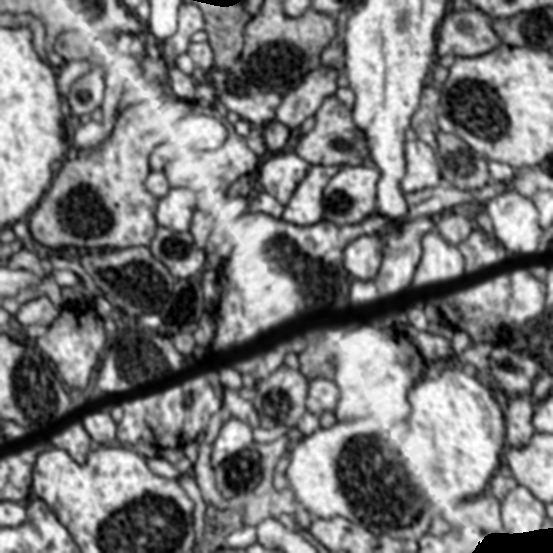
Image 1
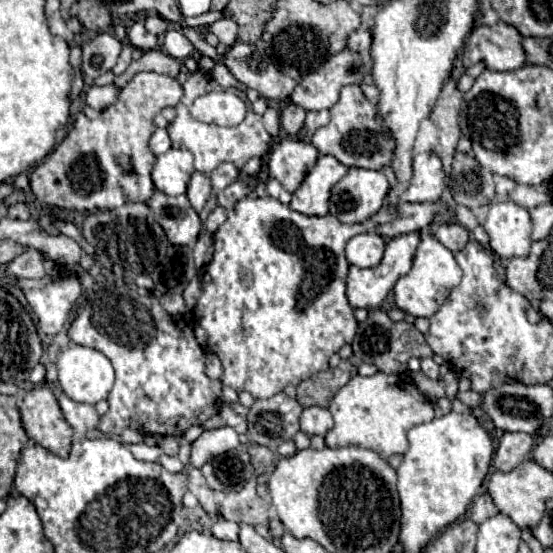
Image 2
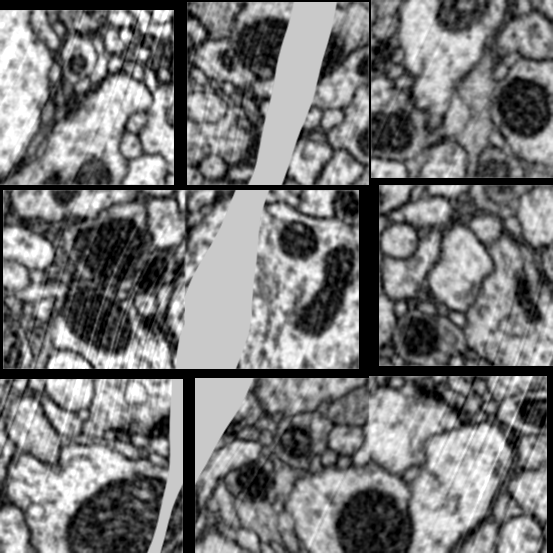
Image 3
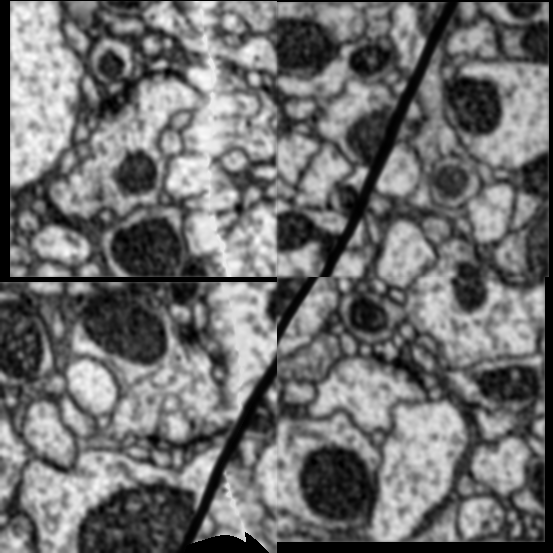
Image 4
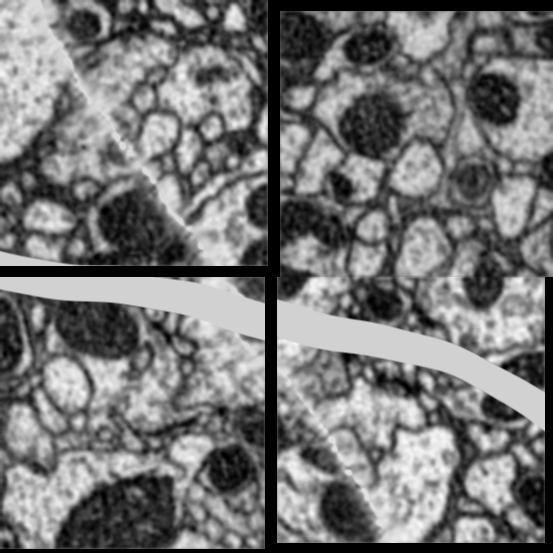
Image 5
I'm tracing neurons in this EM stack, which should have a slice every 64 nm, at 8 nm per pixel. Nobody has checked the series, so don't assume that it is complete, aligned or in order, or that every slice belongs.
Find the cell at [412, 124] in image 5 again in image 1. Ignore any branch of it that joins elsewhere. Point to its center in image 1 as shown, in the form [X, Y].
[334, 142]

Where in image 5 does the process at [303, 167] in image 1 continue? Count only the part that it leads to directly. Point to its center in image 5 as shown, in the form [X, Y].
[288, 144]

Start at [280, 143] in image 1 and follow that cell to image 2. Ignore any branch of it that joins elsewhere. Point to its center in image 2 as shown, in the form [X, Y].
[292, 117]

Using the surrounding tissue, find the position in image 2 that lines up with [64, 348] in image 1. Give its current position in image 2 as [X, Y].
[43, 303]

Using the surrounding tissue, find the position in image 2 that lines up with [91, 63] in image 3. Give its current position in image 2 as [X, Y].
[113, 57]

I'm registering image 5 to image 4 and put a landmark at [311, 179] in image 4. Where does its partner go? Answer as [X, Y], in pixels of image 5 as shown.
[308, 170]

